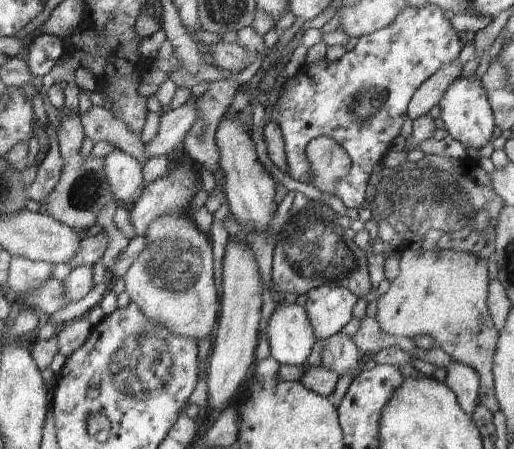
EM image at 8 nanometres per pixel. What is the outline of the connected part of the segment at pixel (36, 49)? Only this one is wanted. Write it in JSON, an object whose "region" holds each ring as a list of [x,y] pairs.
{"region":[[[41,34],[37,43],[27,47],[28,65],[33,75],[44,76],[66,53],[64,41],[52,34]]]}

